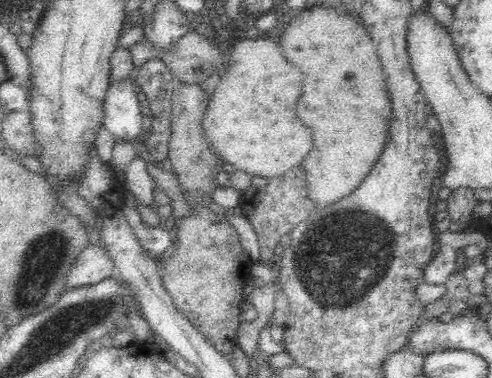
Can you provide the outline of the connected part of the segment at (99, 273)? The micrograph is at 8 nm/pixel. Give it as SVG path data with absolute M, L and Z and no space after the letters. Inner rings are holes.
M97 245L86 246L66 276L65 290L94 285L115 274L107 252Z

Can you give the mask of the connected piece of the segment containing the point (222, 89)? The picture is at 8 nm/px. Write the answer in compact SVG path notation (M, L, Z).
M264 36L262 39L253 40L238 40L232 46L232 52L229 52L228 65L220 75L220 83L216 86L215 91L209 98L209 103L206 108L206 112L202 118L202 129L206 133L206 137L210 141L213 152L218 156L220 163L230 163L234 166L235 170L243 170L252 176L261 176L262 178L270 178L270 176L282 176L286 174L288 170L292 170L294 166L302 163L302 160L306 158L306 154L312 150L312 134L310 130L298 120L296 116L296 102L298 102L298 96L302 94L302 72L296 70L292 64L286 62L286 58L282 56L282 52L278 50L276 42L273 38L267 38Z

